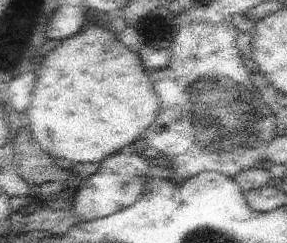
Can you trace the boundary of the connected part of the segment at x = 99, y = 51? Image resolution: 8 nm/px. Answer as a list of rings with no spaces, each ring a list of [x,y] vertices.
[[[87,23],[84,30],[58,42],[57,48],[41,60],[31,106],[26,112],[27,121],[30,121],[27,126],[33,138],[55,160],[67,158],[74,164],[101,163],[111,154],[121,152],[135,140],[143,138],[161,112],[162,102],[148,71],[140,54],[122,44],[119,35],[108,27]]]

